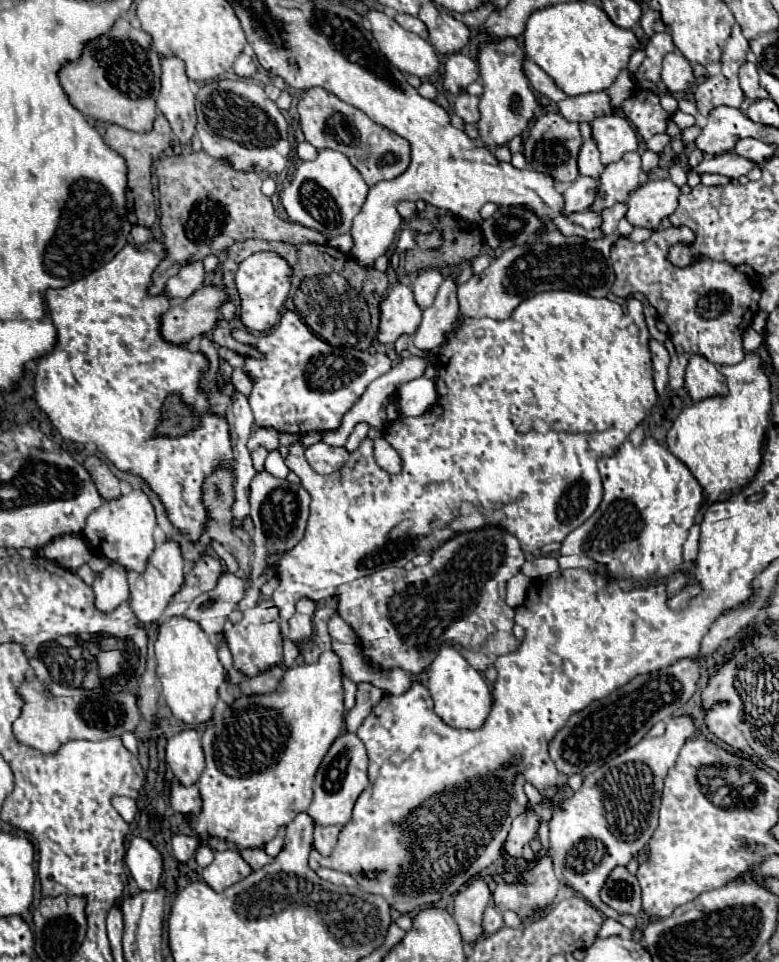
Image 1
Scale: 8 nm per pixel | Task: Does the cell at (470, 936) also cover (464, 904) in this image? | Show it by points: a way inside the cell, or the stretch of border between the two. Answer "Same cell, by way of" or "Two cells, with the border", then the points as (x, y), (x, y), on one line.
Same cell, by way of (461, 920)

